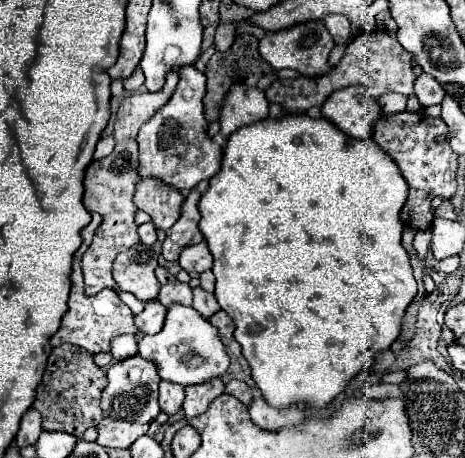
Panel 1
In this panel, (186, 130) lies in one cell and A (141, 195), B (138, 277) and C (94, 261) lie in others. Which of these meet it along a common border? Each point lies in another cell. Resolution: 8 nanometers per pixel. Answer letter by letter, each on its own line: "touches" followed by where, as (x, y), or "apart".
A: touches (162, 182)
B: apart
C: touches (147, 120)

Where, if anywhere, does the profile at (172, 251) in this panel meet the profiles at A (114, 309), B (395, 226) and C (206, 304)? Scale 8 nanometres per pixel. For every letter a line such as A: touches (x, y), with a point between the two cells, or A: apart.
A: apart
B: touches (200, 218)
C: apart

